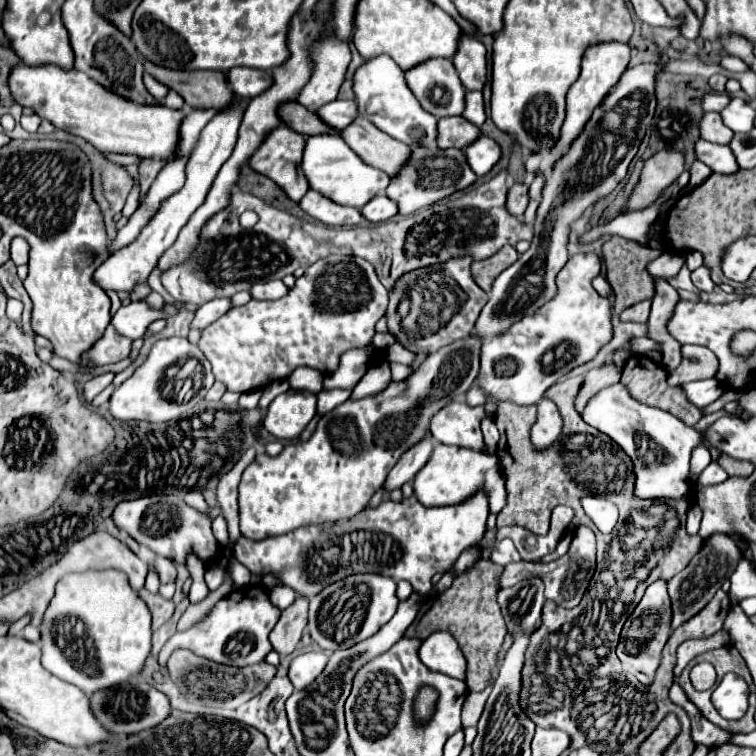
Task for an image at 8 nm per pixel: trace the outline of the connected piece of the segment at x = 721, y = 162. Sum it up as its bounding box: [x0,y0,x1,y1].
[696,140,738,174]

